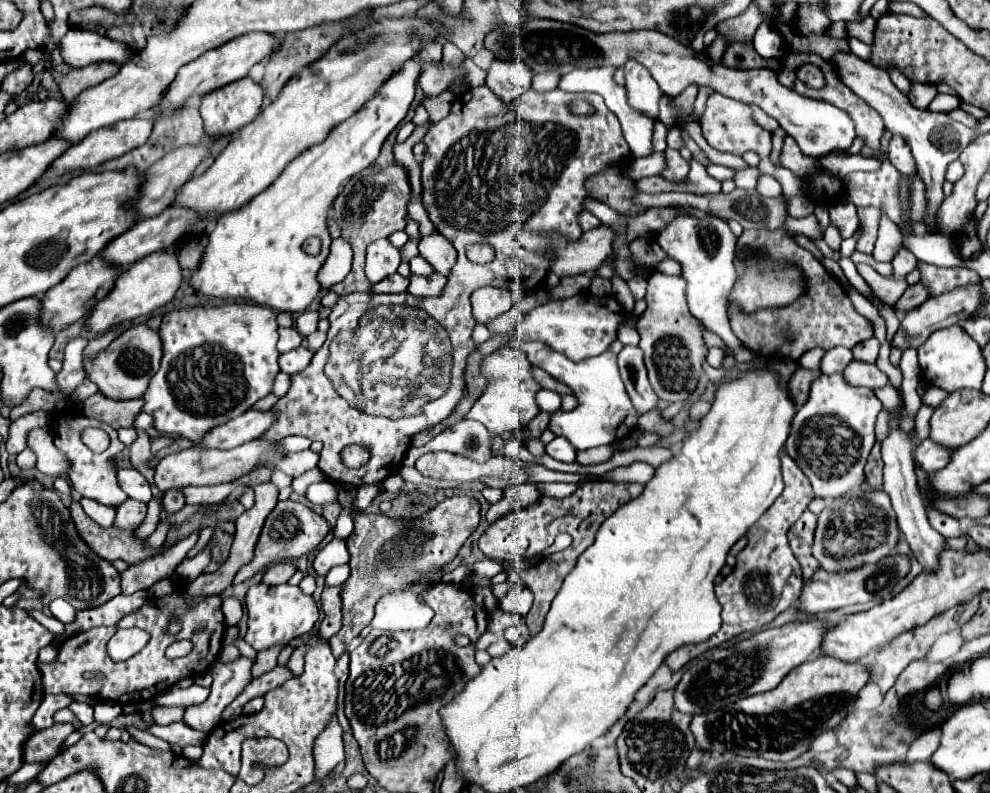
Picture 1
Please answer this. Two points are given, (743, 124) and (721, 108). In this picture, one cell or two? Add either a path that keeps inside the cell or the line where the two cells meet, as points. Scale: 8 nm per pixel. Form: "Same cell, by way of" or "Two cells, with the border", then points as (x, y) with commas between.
Same cell, by way of (733, 115)

